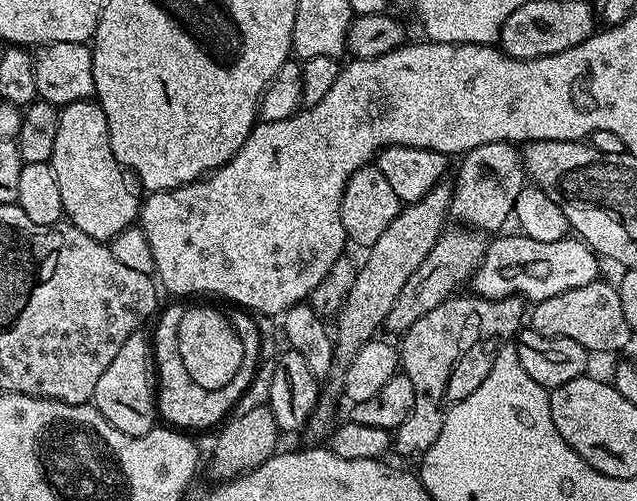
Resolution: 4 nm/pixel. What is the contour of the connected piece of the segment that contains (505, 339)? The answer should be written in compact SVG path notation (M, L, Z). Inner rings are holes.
M452 295L442 301L429 315L421 315L407 333L402 334L401 369L409 379L413 379L413 411L401 427L394 430L393 449L403 457L415 457L425 454L433 443L437 443L437 435L441 435L441 427L445 423L445 415L457 405L461 399L472 397L483 387L485 375L489 375L489 367L493 367L493 359L500 347L508 344L518 334L525 321L524 298L513 297L459 297Z

